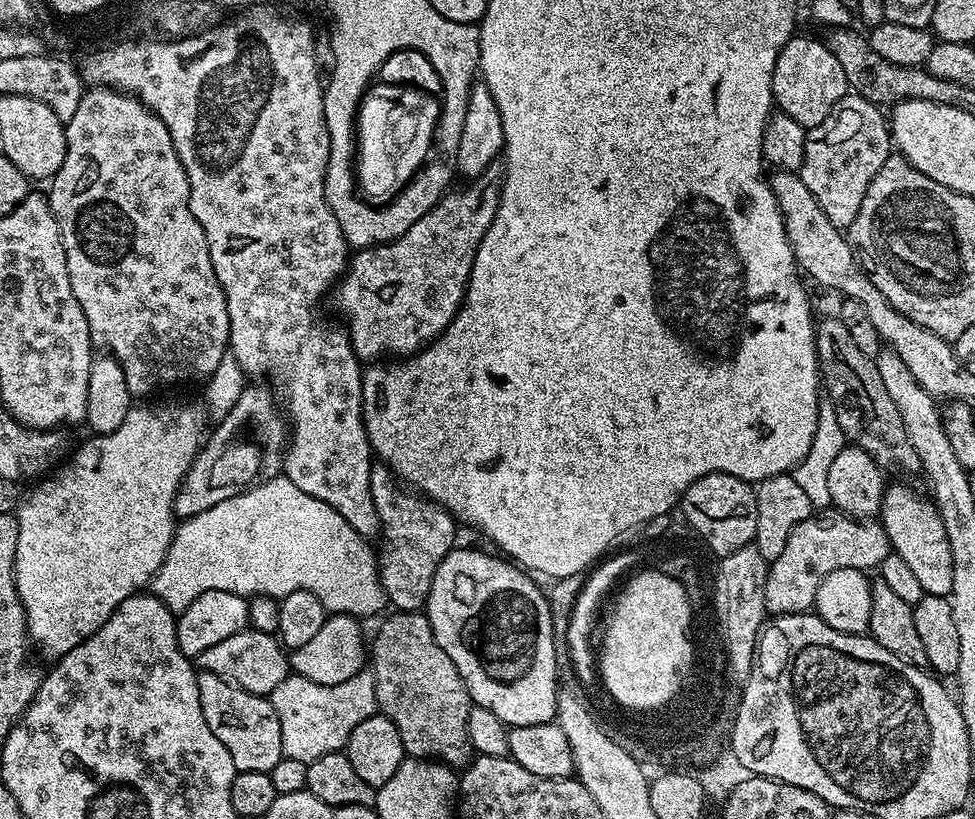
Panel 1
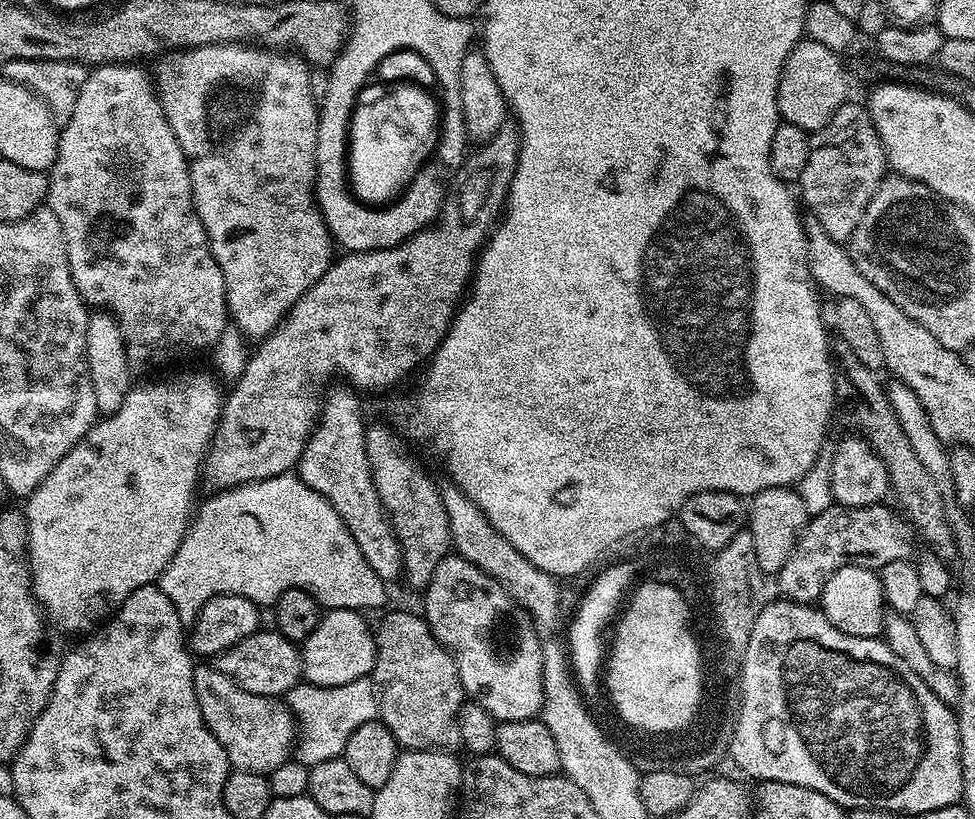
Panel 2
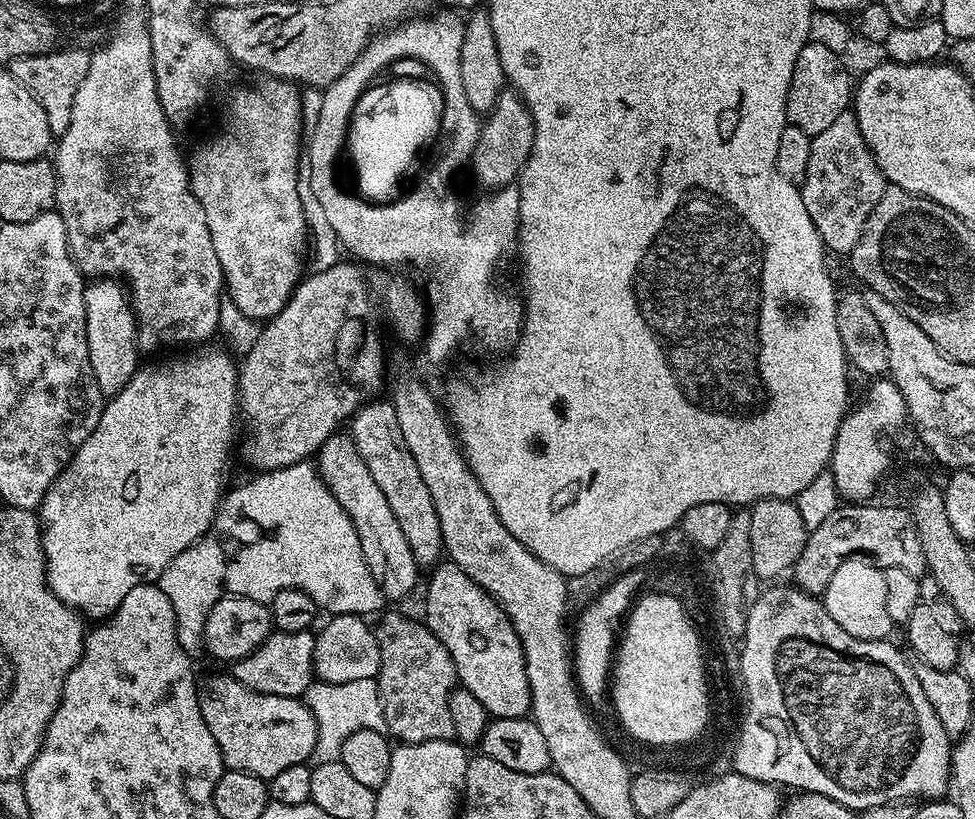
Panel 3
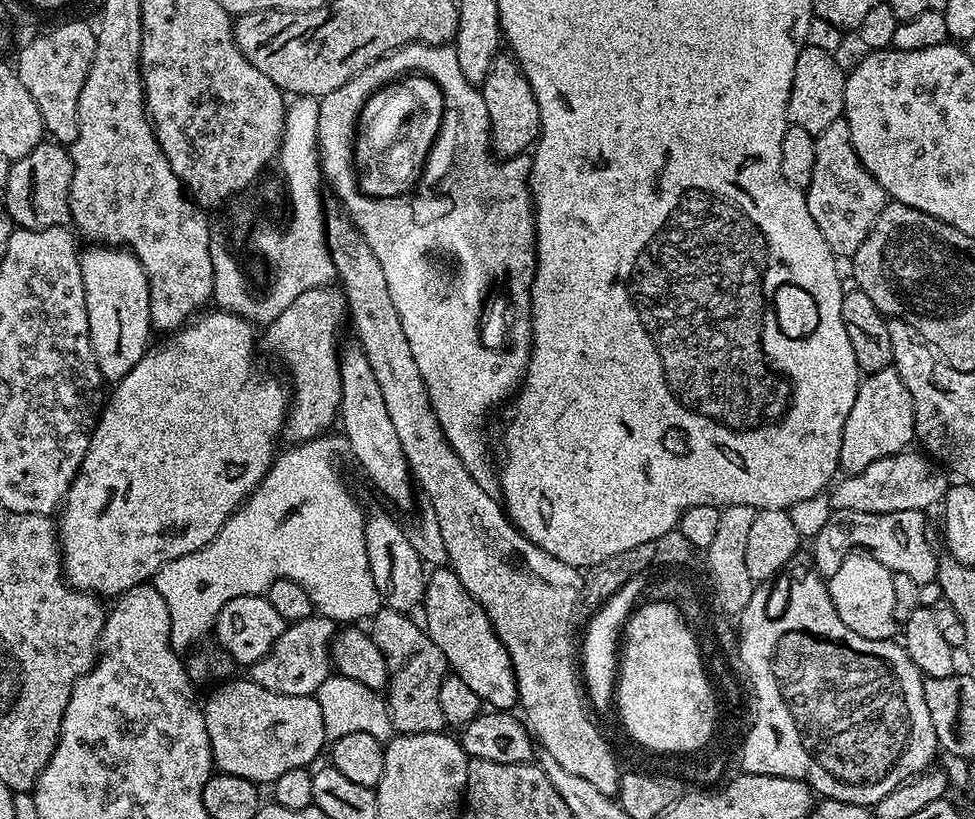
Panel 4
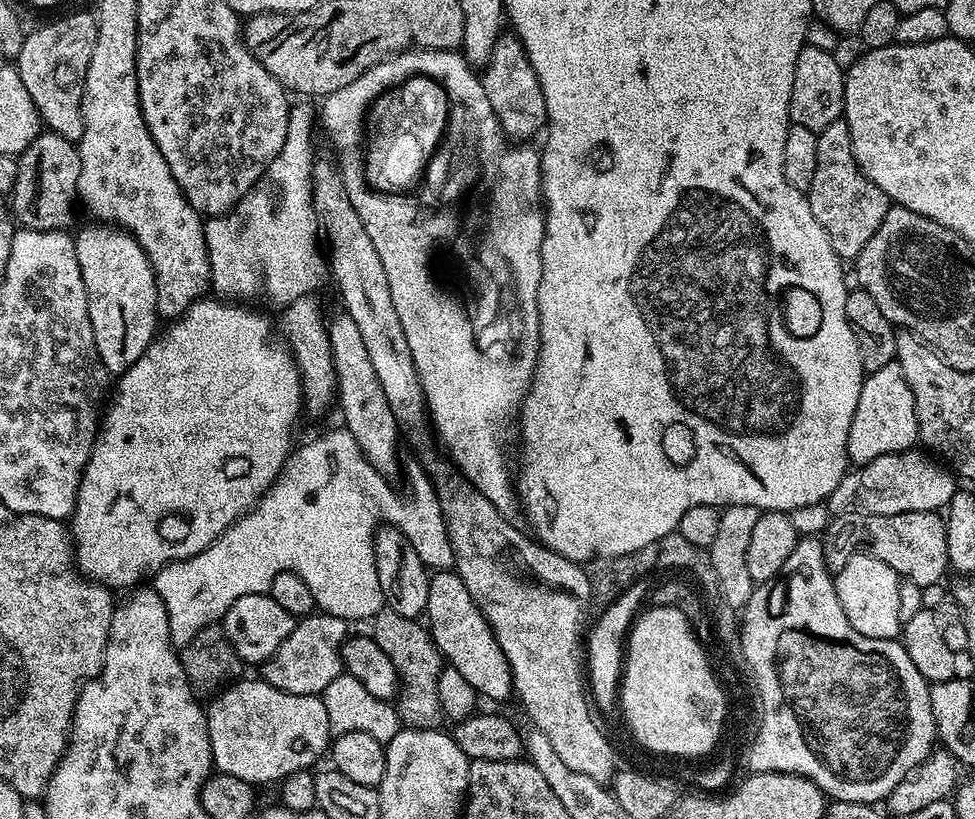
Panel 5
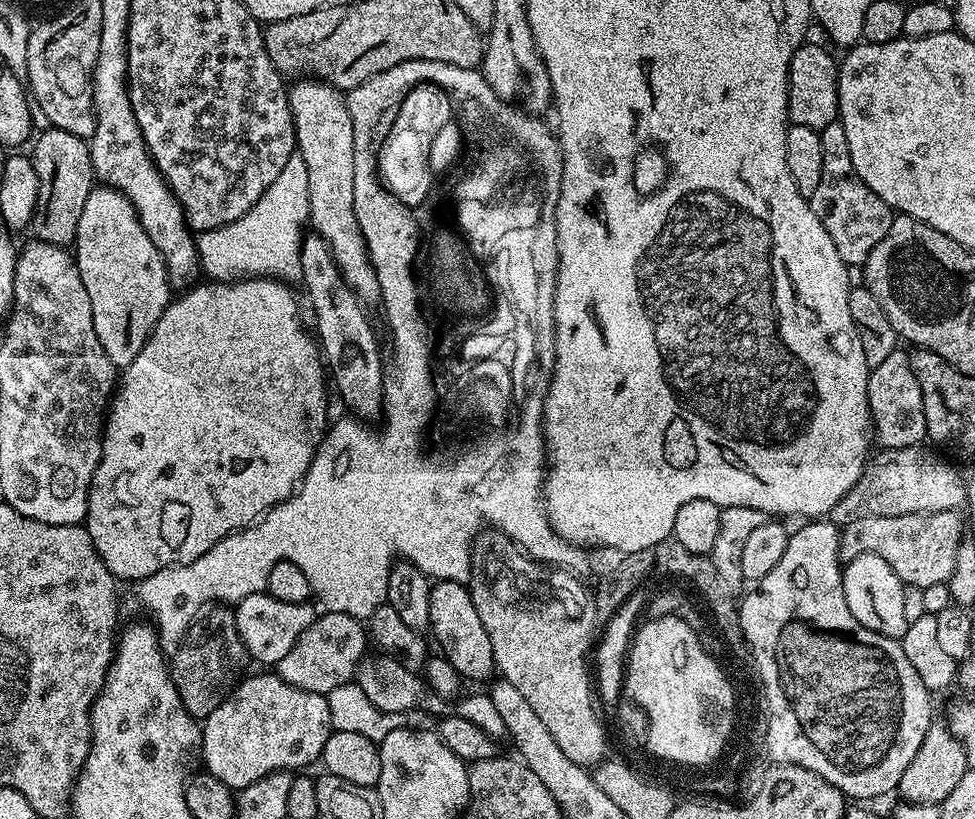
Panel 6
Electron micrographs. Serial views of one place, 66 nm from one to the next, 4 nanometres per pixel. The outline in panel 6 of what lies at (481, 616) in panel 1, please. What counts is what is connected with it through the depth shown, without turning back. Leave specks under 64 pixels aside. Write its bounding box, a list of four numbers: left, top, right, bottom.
[428,580,497,682]

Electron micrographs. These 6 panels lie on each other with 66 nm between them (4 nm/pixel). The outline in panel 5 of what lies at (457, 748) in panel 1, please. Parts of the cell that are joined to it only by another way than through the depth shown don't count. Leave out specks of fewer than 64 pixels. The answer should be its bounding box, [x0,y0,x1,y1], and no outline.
[370,606,442,728]

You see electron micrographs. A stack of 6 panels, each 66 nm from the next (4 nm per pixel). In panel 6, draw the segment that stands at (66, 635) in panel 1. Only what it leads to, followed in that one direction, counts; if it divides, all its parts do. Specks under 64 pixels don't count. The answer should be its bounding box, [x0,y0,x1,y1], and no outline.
[86,278,330,582]

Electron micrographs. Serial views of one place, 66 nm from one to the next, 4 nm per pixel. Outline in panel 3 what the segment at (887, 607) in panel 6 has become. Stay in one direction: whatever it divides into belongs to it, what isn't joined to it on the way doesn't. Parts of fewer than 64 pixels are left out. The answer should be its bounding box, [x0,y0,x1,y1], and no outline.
[822,558,894,640]

